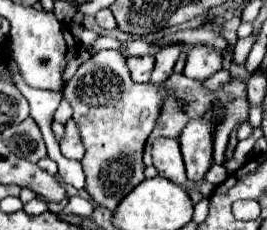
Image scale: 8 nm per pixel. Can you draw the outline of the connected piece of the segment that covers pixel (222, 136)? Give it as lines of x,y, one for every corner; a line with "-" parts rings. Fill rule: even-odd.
100,51
92,55
86,63
78,67
78,71
72,75
72,79
64,87
64,97
72,103
74,115
72,119
78,125
82,143
86,147
86,153
82,157
82,169
86,173
86,191
88,195
102,207
116,211
120,201
138,185
144,181
144,145
154,129
154,121
160,111
162,95
166,91
176,91
178,97
186,99
186,111
190,119
196,119
208,111
214,99
220,101
220,105
228,111
224,115
224,123
216,129
216,147
214,147
214,161
224,163
224,153
228,145
228,135
234,129
236,123
248,121
248,101
246,101
246,85
242,81
228,81
220,93
204,91
202,83
196,83
194,79
188,79
186,75
172,75
162,87
154,87
152,83
134,83
126,59
118,51

